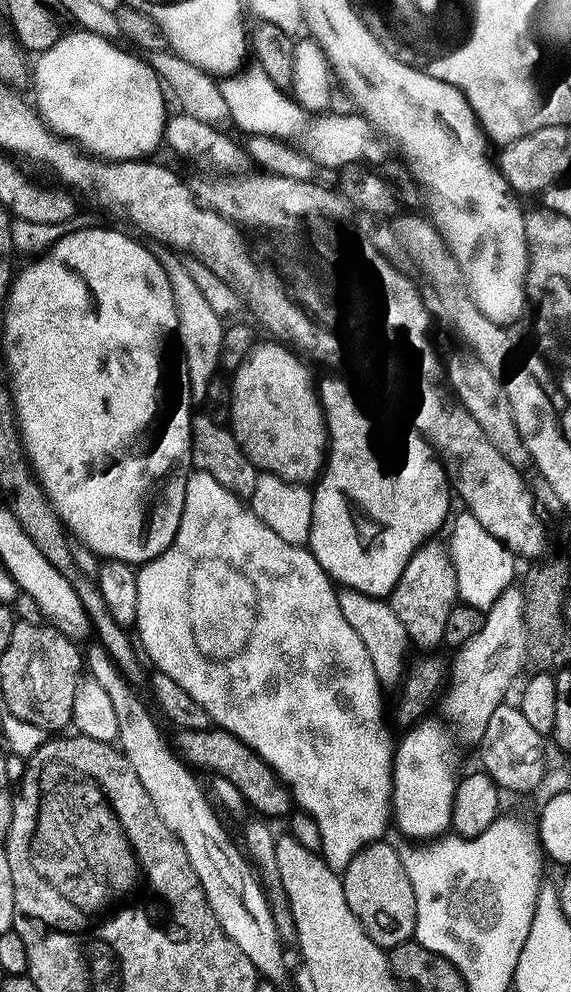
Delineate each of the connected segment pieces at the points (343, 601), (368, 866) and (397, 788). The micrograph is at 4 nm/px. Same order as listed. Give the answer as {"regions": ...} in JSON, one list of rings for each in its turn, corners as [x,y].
{"regions":[[[[341,587],[337,591],[336,598],[342,618],[346,618],[350,630],[354,630],[354,634],[358,634],[359,641],[366,648],[366,654],[370,654],[370,663],[374,666],[374,674],[380,679],[381,685],[399,685],[406,675],[410,641],[406,634],[406,626],[402,626],[402,622],[398,622],[398,618],[395,617],[392,607],[388,605],[387,599],[367,596],[358,590],[345,587]]],[[[384,843],[367,844],[362,851],[353,854],[350,866],[344,868],[342,879],[350,910],[357,916],[366,934],[378,947],[390,950],[399,944],[409,943],[415,937],[416,899],[406,866],[402,866],[400,848]]],[[[424,718],[419,721],[417,728],[412,728],[404,737],[399,737],[392,757],[392,803],[390,816],[404,836],[409,836],[412,842],[428,842],[439,838],[449,831],[452,822],[452,803],[456,793],[456,756],[452,753],[452,736],[440,724]]]]}

